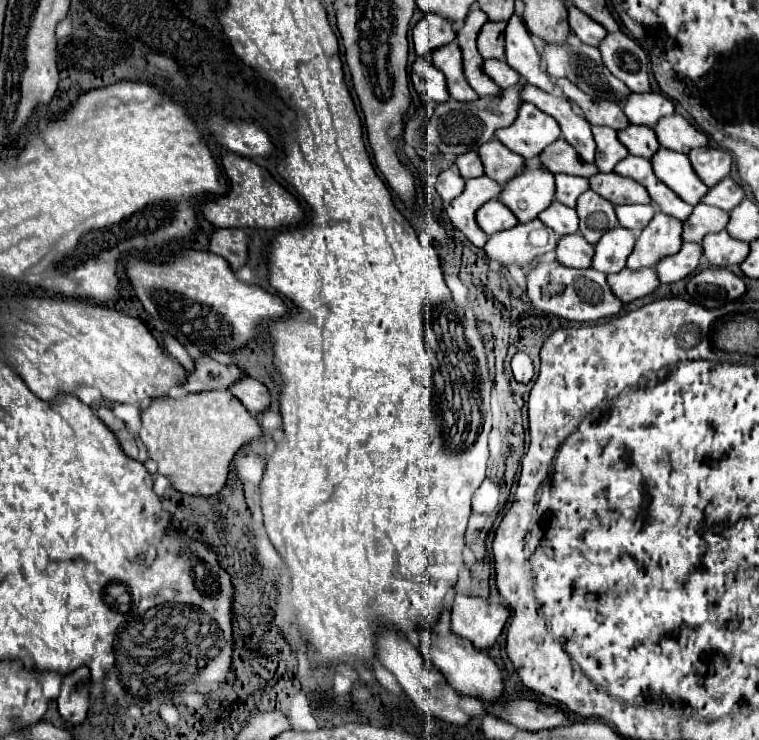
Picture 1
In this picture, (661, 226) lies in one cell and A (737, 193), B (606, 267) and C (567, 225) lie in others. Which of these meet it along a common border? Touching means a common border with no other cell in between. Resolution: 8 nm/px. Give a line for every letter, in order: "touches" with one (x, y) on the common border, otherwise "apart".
A: apart
B: touches (631, 251)
C: apart

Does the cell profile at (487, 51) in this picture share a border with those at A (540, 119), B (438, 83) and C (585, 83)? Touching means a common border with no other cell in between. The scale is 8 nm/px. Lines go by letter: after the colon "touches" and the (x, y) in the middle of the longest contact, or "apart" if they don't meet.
A: apart
B: apart
C: apart

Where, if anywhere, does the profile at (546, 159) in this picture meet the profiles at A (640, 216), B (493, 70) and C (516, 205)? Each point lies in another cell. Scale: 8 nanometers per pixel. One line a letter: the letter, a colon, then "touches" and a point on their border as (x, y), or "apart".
A: apart
B: apart
C: touches (547, 170)

